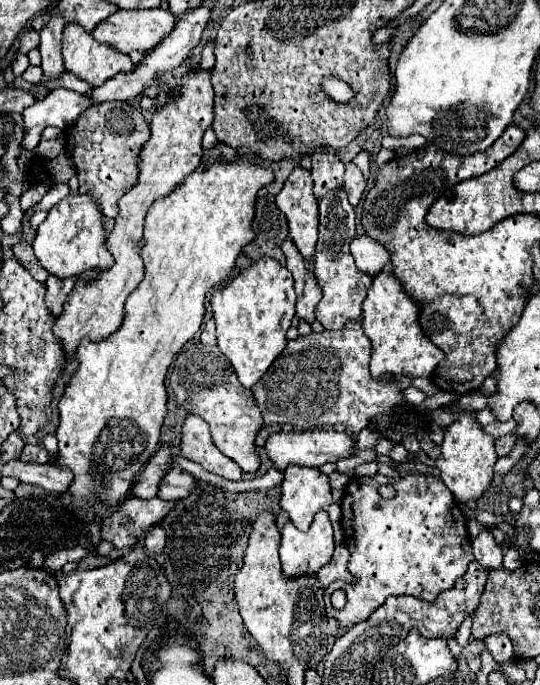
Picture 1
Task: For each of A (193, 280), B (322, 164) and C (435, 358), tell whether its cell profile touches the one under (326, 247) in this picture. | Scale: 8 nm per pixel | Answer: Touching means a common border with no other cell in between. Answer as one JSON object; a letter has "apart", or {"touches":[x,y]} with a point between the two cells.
{"A":"apart","B":{"touches":[329,191]},"C":{"touches":[365,296]}}

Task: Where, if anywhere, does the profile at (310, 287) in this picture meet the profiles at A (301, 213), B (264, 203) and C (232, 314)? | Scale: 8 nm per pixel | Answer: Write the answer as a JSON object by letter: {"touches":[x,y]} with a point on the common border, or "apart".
{"A":{"touches":[298,250]},"B":{"touches":[282,250]},"C":{"touches":[293,287]}}

